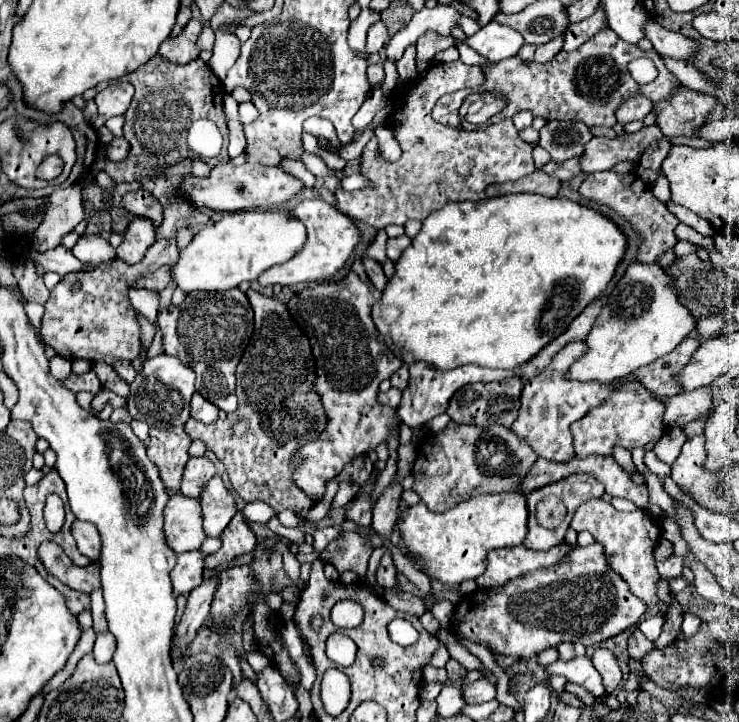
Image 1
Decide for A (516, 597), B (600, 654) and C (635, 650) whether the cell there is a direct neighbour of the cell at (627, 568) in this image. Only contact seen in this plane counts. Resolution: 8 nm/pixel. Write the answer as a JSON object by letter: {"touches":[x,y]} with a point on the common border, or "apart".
{"A":{"touches":[619,575]},"B":"apart","C":"apart"}

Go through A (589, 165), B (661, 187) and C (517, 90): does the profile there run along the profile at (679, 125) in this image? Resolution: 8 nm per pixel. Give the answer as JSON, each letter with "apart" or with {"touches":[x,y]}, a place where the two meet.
{"A":{"touches":[662,131]},"B":"apart","C":{"touches":[667,97]}}

